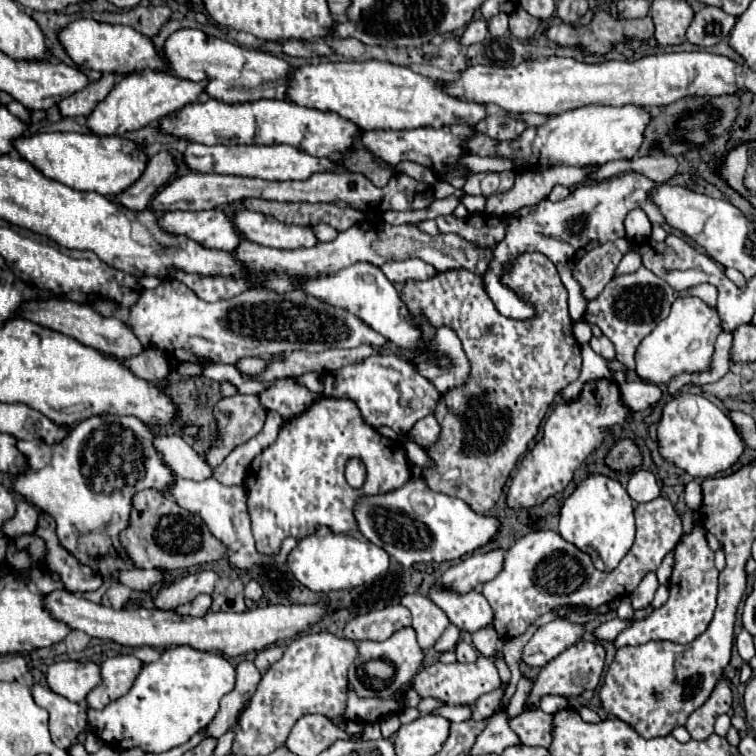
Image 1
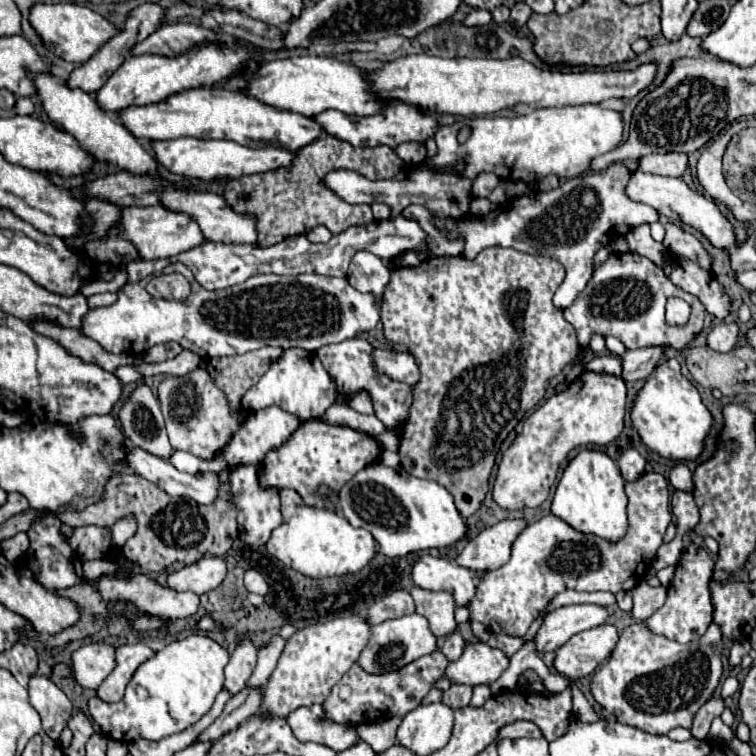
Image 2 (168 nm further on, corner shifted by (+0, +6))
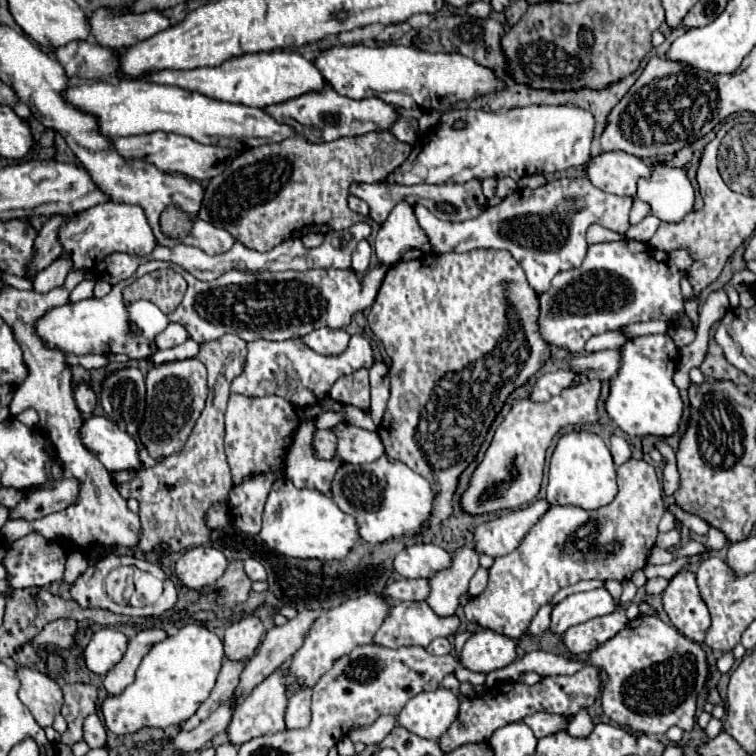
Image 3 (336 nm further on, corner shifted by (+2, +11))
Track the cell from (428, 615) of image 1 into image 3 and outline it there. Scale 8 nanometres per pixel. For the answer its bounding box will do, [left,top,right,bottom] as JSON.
[426,546,480,616]

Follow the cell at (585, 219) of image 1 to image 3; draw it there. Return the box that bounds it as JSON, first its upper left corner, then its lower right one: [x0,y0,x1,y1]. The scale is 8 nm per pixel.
[400,176,632,294]

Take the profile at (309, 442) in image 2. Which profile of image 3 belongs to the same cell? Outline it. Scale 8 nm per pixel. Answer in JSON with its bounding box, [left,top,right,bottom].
[314,430,336,458]

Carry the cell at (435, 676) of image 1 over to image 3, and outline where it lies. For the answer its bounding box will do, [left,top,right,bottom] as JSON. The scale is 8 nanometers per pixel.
[460,630,516,672]

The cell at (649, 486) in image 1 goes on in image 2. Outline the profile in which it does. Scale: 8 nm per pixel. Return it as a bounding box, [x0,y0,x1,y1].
[618,449,646,483]

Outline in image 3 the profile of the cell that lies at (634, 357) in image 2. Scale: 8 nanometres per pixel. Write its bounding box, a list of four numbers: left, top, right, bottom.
[570,350,620,382]

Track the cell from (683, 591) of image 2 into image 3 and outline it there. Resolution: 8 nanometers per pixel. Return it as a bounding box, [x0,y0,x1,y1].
[664,570,710,644]

